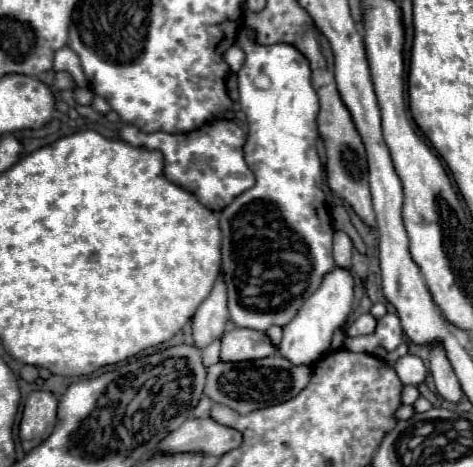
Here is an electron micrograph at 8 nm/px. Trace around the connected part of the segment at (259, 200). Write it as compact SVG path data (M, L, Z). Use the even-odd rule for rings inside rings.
M242 27L236 35L236 45L244 49L246 61L238 75L240 107L248 119L248 141L244 159L256 177L254 187L238 195L220 211L222 229L222 275L228 287L228 311L236 327L266 331L272 325L286 327L304 299L314 295L324 275L334 269L332 259L332 221L324 205L324 173L316 153L316 115L318 97L310 85L308 59L292 45L258 45Z

